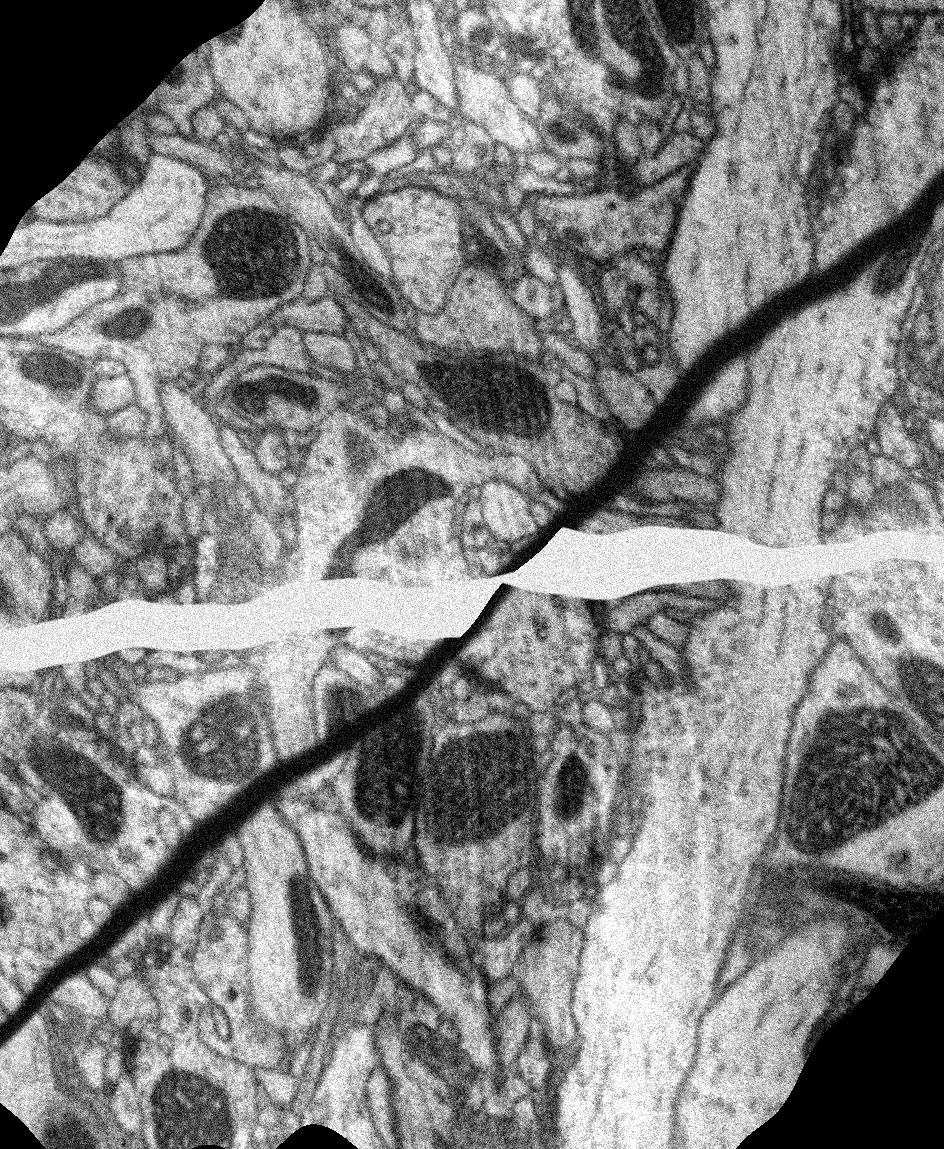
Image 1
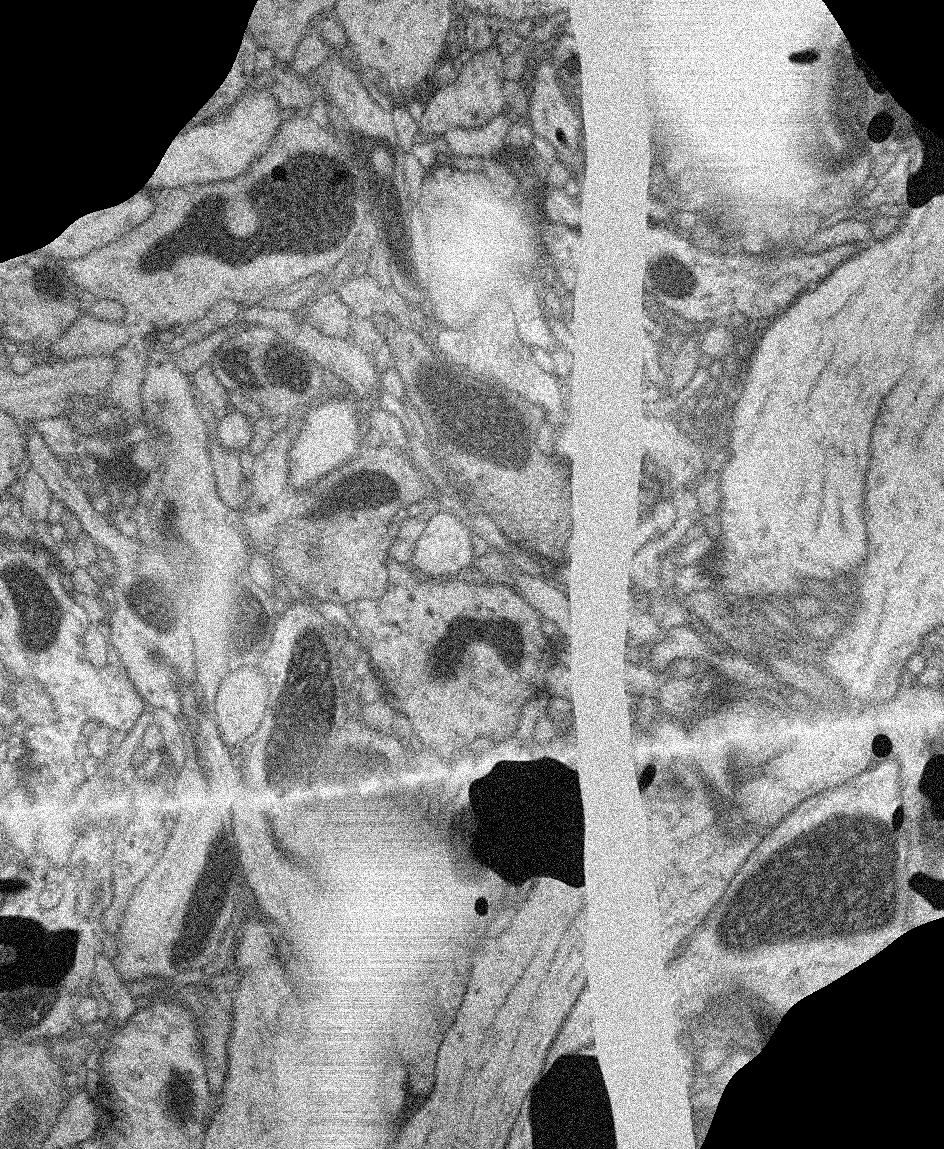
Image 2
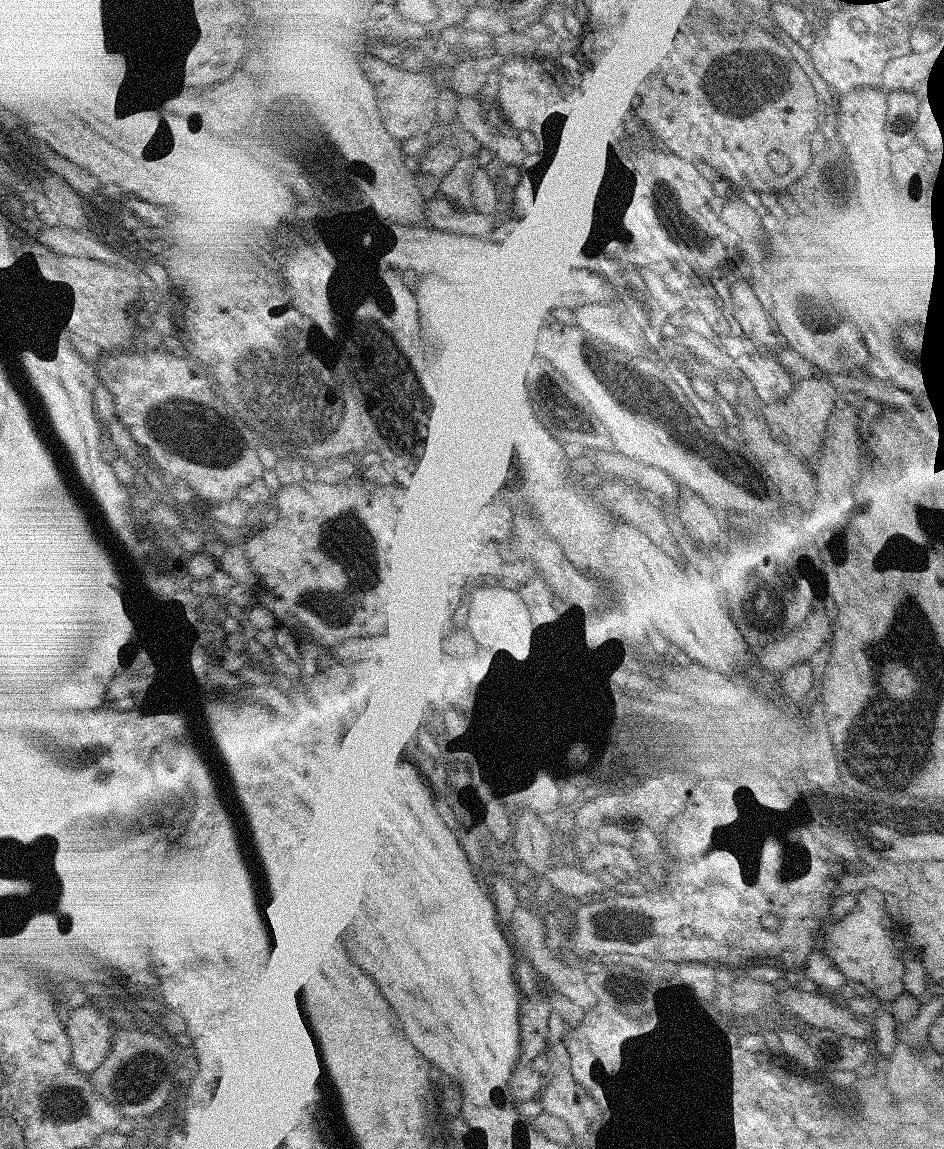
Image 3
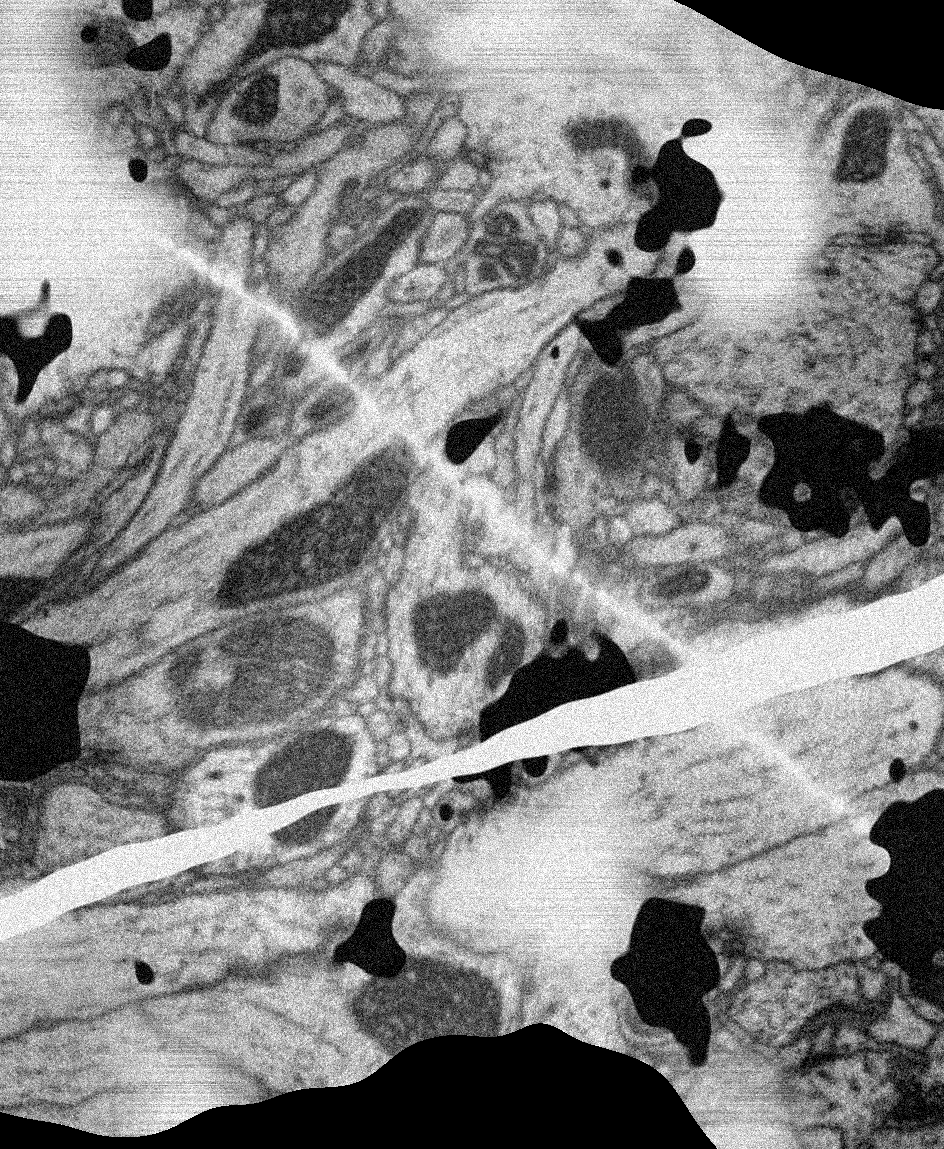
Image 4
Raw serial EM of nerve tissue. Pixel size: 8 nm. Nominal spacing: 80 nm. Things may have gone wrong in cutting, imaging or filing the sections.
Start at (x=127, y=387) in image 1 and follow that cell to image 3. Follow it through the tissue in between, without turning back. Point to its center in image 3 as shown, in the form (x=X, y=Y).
(x=840, y=458)

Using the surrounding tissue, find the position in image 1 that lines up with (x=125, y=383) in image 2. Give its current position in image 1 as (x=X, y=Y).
(x=149, y=442)

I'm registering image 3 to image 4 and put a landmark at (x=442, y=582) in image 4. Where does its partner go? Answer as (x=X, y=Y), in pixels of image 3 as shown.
(x=381, y=531)

